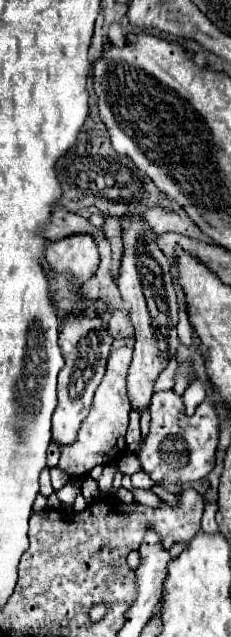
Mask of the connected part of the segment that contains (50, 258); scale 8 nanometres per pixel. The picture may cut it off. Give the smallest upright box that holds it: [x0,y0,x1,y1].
[45,234,99,282]

